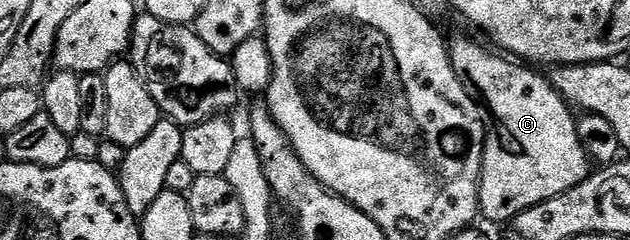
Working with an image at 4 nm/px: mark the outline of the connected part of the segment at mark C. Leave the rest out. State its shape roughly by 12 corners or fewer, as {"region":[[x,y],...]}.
{"region":[[448,42],[500,129],[480,213],[511,223],[582,184],[577,115],[539,69]]}

